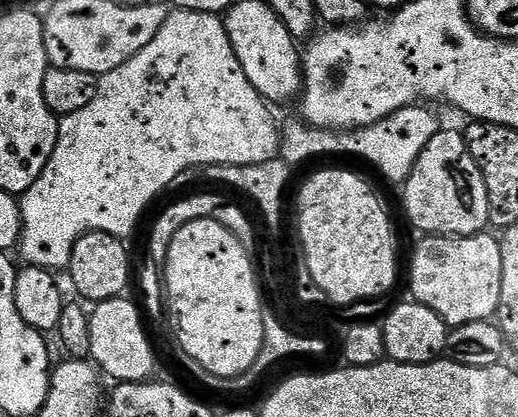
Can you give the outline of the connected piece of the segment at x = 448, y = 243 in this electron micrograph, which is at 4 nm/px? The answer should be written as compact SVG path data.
M489 231L478 232L474 236L431 236L427 235L414 248L414 257L410 260L410 292L417 303L423 304L431 308L435 314L443 320L448 326L457 326L459 324L467 324L468 322L480 322L481 320L489 320L498 311L498 303L500 302L500 282L502 281L502 263L500 262L500 250L502 249L499 237L491 234Z

